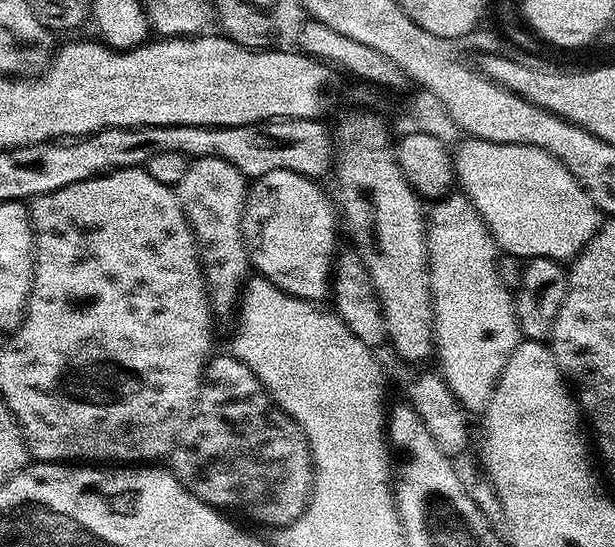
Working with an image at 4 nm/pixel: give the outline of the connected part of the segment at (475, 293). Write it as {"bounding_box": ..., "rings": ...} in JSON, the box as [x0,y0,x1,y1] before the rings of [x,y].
{"bounding_box":[426,194,520,413],"rings":[[[447,194],[429,209],[426,253],[430,256],[430,289],[434,299],[437,367],[467,413],[485,413],[496,382],[520,343],[511,289],[500,282],[496,262],[500,249],[465,194]]]}

